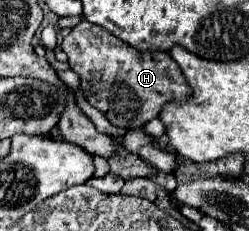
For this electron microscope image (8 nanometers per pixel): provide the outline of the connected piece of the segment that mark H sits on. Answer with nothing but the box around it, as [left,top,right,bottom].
[61,19,191,129]

